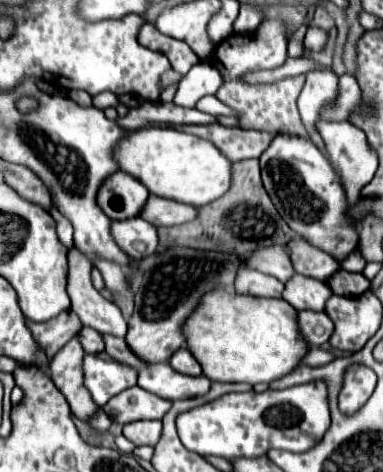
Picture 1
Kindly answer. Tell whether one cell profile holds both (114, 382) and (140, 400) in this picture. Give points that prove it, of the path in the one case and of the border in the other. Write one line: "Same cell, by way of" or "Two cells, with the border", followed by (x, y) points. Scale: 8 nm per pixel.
Two cells, with the border (103, 408), (112, 397), (137, 384)

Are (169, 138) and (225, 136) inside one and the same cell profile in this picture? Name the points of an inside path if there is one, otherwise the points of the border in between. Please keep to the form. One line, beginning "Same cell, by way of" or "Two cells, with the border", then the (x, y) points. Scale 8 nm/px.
Two cells, with the border (172, 125), (178, 131), (196, 135), (200, 139), (210, 141), (231, 162)

